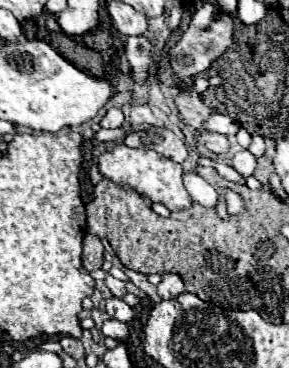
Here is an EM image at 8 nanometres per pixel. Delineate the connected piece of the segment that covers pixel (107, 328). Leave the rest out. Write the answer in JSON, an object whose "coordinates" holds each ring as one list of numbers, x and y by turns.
{"coordinates":[[107,320,107,322,103,324,103,334,105,334,105,336,111,336,111,338,115,338,115,340,123,340,123,338,127,338,129,330,127,330,127,326,125,326,123,322,119,322,119,320]]}

